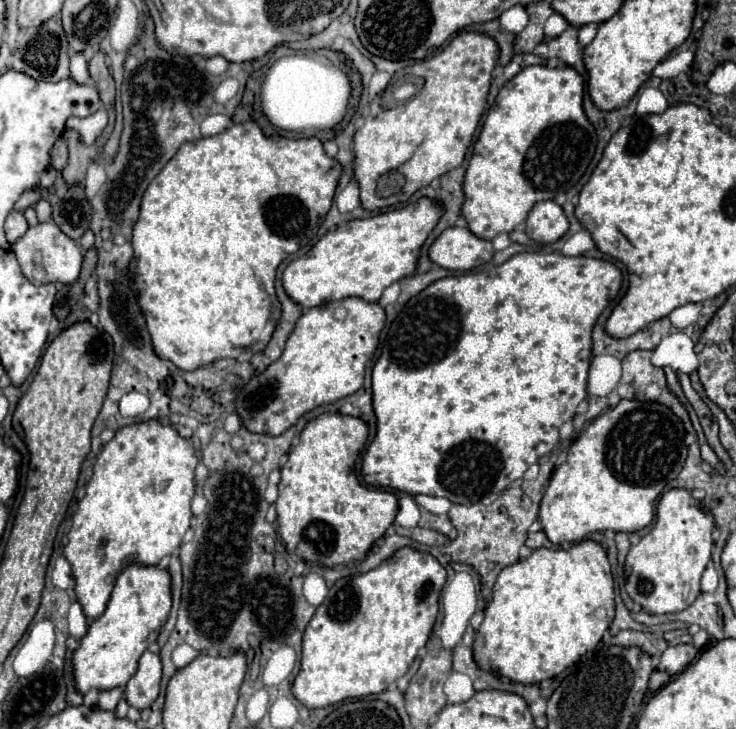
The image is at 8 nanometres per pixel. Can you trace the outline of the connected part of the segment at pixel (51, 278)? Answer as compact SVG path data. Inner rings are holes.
M44 222L44 224L36 224L32 228L28 228L28 232L12 244L10 248L22 268L22 274L32 282L32 284L74 284L78 274L80 274L80 266L82 266L82 252L80 246L68 238L54 222Z

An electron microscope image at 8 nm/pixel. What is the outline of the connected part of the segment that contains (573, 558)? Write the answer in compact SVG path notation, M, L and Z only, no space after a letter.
M582 540L570 548L550 550L538 548L530 558L504 568L496 580L492 602L484 610L484 622L476 632L472 644L476 664L494 672L496 676L506 676L520 684L540 684L546 678L554 678L564 672L570 664L582 658L586 652L594 650L602 640L614 618L614 580L610 574L610 562L600 544L592 540Z

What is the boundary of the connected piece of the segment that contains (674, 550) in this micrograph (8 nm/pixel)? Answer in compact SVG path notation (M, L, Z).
M684 488L668 490L656 510L654 528L626 556L626 592L650 614L682 612L700 594L700 578L712 554L712 514Z

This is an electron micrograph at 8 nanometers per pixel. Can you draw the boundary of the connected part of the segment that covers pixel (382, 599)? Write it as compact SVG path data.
M400 548L380 566L358 574L354 578L340 578L328 592L326 600L318 606L312 620L306 626L302 642L302 662L296 680L292 682L292 694L306 708L324 708L338 704L346 698L360 698L368 694L380 694L398 678L402 678L414 662L418 650L428 642L432 626L438 616L438 598L446 582L446 570L440 562L414 548Z

